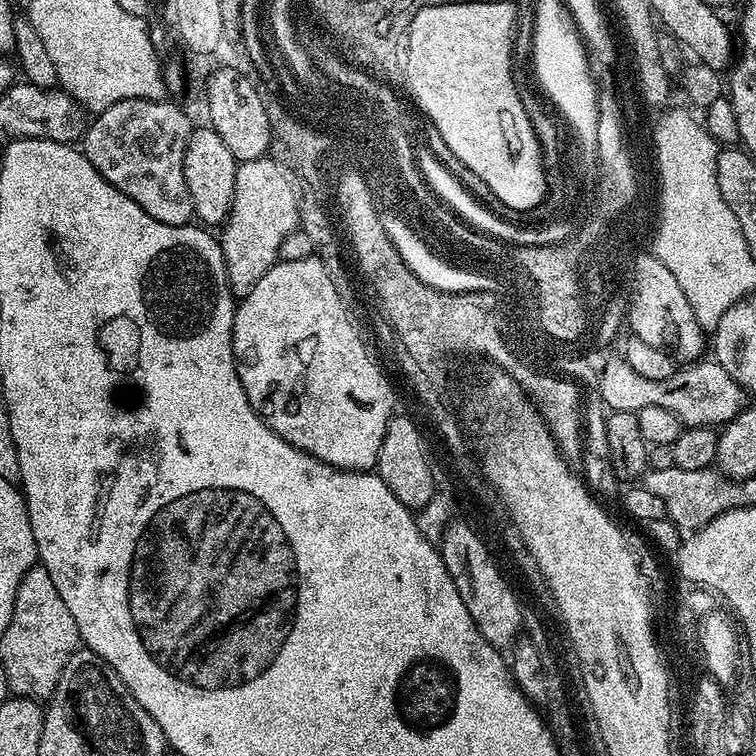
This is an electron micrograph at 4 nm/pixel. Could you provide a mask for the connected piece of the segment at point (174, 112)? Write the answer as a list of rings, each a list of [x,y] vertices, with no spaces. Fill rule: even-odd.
[[[126,98],[122,102],[114,102],[114,106],[106,106],[106,110],[95,113],[96,120],[87,125],[82,137],[82,151],[86,159],[90,162],[90,166],[94,166],[94,170],[98,170],[98,174],[102,174],[102,178],[106,178],[106,182],[110,182],[110,186],[114,186],[118,190],[122,190],[122,194],[126,194],[126,198],[134,198],[134,202],[138,202],[138,206],[142,206],[142,210],[146,210],[146,214],[150,214],[150,218],[154,218],[158,222],[166,222],[170,226],[182,226],[189,223],[193,219],[192,199],[190,198],[190,190],[186,190],[186,178],[184,177],[184,151],[186,150],[186,142],[190,138],[194,124],[188,121],[188,116],[176,104],[171,104],[171,99],[162,100],[143,100],[142,98]]]

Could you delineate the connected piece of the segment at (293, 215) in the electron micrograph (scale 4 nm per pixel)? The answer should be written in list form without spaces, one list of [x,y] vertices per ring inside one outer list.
[[[261,158],[237,163],[234,198],[228,218],[218,232],[228,284],[237,298],[243,298],[254,282],[277,264],[282,238],[300,223],[297,189],[292,189],[291,179],[281,173],[280,164],[273,160]]]

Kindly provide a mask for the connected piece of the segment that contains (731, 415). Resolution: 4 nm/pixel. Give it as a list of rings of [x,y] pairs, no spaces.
[[[704,359],[689,363],[692,364],[689,368],[677,367],[676,372],[670,374],[670,378],[666,378],[668,404],[665,409],[678,417],[681,425],[690,428],[723,426],[731,422],[746,407],[746,393],[738,386],[738,382],[734,382],[734,378],[730,378],[730,374],[726,374],[726,370],[722,370],[722,366],[717,364],[715,359]]]

